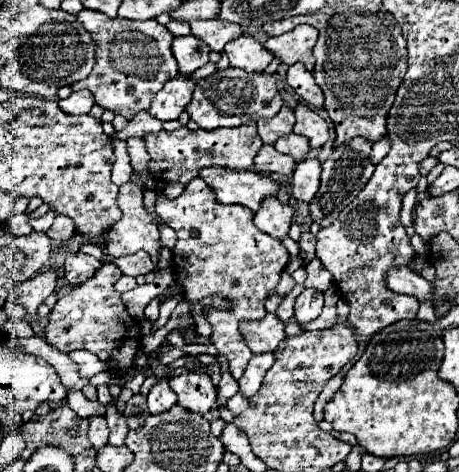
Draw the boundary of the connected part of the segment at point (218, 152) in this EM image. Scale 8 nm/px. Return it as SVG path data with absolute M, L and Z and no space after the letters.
M250 121L240 127L232 129L216 129L216 131L190 131L188 127L180 127L178 131L160 131L160 133L148 133L146 137L146 149L150 157L166 157L162 161L150 161L150 171L156 183L190 183L192 177L196 177L196 171L212 165L228 167L228 169L252 169L254 157L262 147L262 139L256 131L256 121Z

